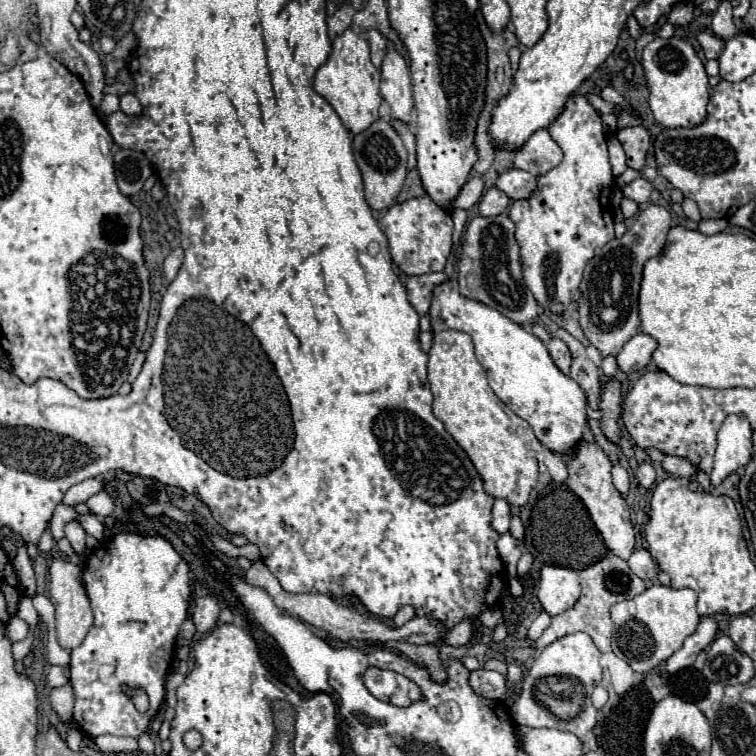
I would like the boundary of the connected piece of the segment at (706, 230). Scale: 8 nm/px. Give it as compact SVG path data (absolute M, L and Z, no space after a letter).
M701 220L697 230L703 234L719 234L725 228L727 228L727 220Z

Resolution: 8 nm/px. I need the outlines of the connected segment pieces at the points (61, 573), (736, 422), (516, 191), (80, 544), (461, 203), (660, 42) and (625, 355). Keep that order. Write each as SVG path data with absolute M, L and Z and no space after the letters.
M71 556L71 560L53 560L53 564L49 566L49 600L55 606L59 646L65 650L77 648L85 640L93 624L93 612L85 594L85 586L81 580L81 562L77 556Z
M729 414L719 432L717 432L717 454L715 454L715 468L711 472L711 484L721 486L727 476L735 470L747 466L753 458L753 430L745 416Z
M509 170L499 176L495 186L503 190L511 200L521 200L529 198L531 192L537 188L537 178L525 170Z
M73 520L73 522L69 522L65 526L65 538L71 542L71 546L75 548L77 554L85 554L87 552L87 548L85 548L85 530L77 520Z
M473 176L463 188L461 188L461 192L459 192L459 196L455 198L455 202L453 202L453 206L455 208L463 208L463 210L469 210L479 198L481 198L481 194L483 194L483 188L485 188L485 182L483 182L483 178L479 178L479 176Z
M655 38L643 50L643 72L649 86L649 106L659 124L667 128L697 126L709 102L709 78L693 46L683 38Z
M641 332L635 334L623 346L623 350L615 356L619 370L623 370L625 374L633 374L633 372L643 370L651 362L651 354L653 354L655 346L657 346L657 342L651 336L641 334Z

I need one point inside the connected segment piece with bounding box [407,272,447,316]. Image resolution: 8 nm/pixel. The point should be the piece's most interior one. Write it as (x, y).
(420, 288)

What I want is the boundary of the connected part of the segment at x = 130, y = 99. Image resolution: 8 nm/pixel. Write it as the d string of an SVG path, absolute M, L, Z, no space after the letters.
M123 94L123 96L121 96L121 110L123 110L125 114L137 116L137 114L141 112L141 104L139 104L139 100L137 100L133 94Z

